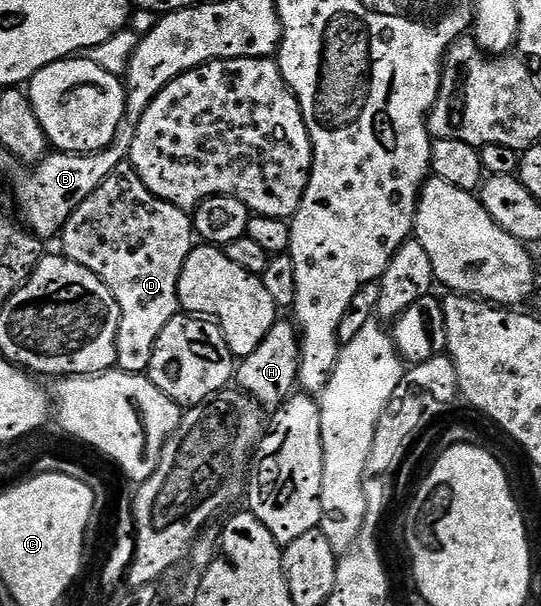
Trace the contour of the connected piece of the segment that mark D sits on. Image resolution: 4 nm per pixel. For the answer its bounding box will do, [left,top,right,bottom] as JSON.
[63,165,194,374]

